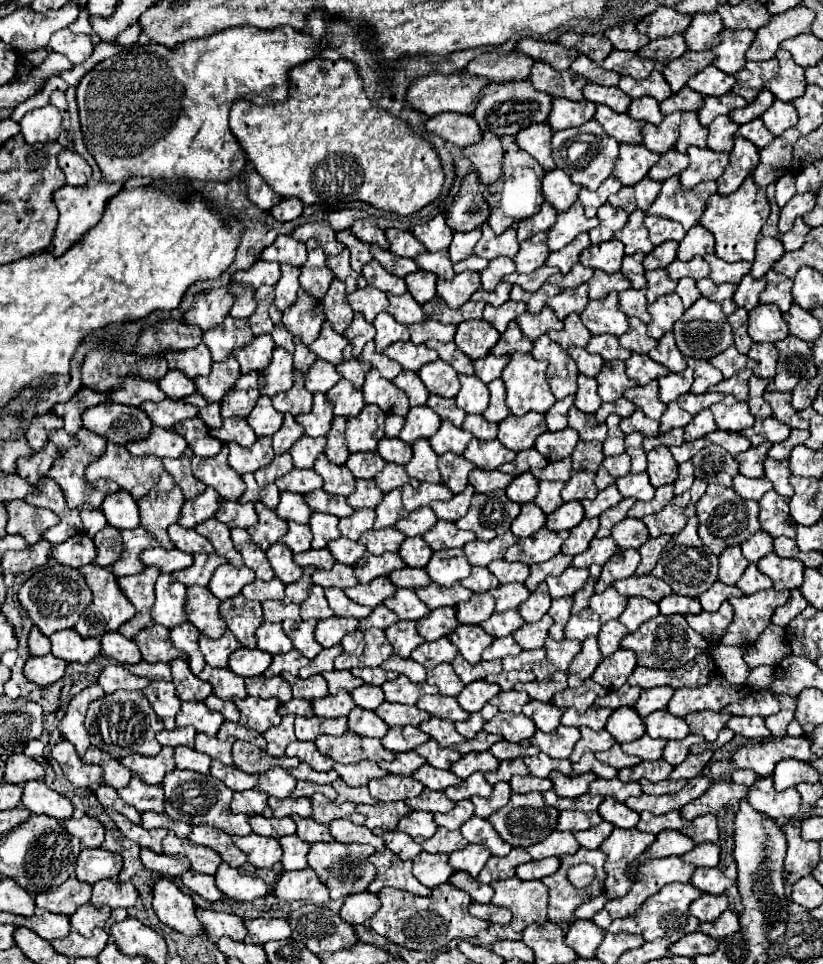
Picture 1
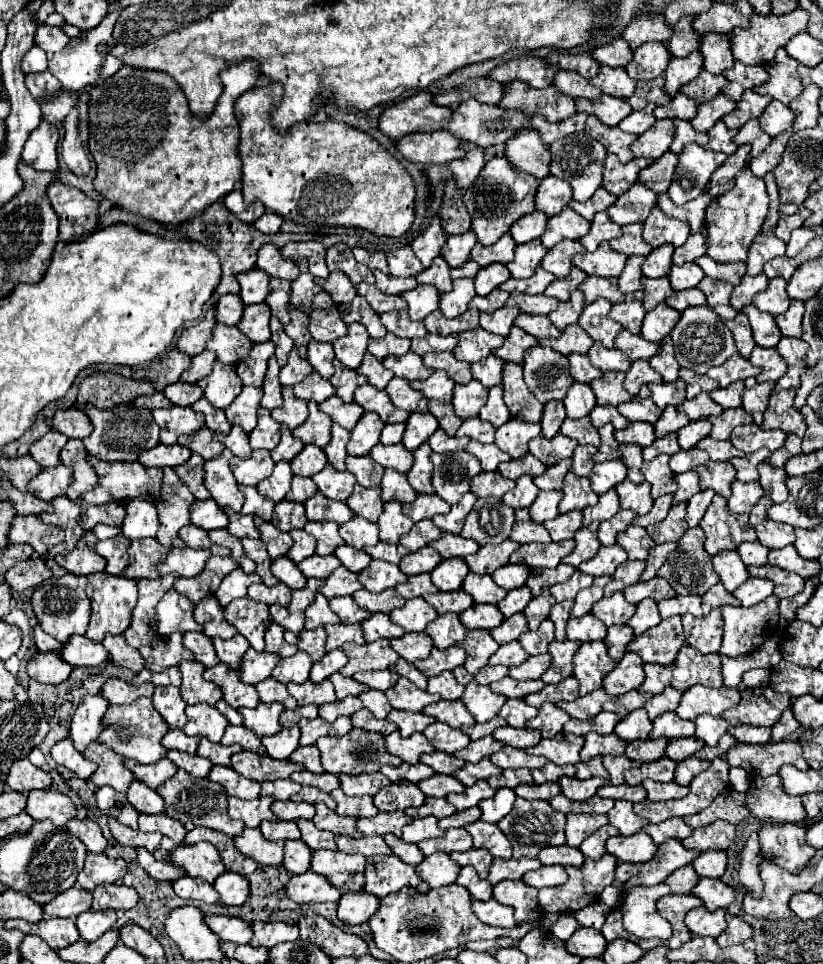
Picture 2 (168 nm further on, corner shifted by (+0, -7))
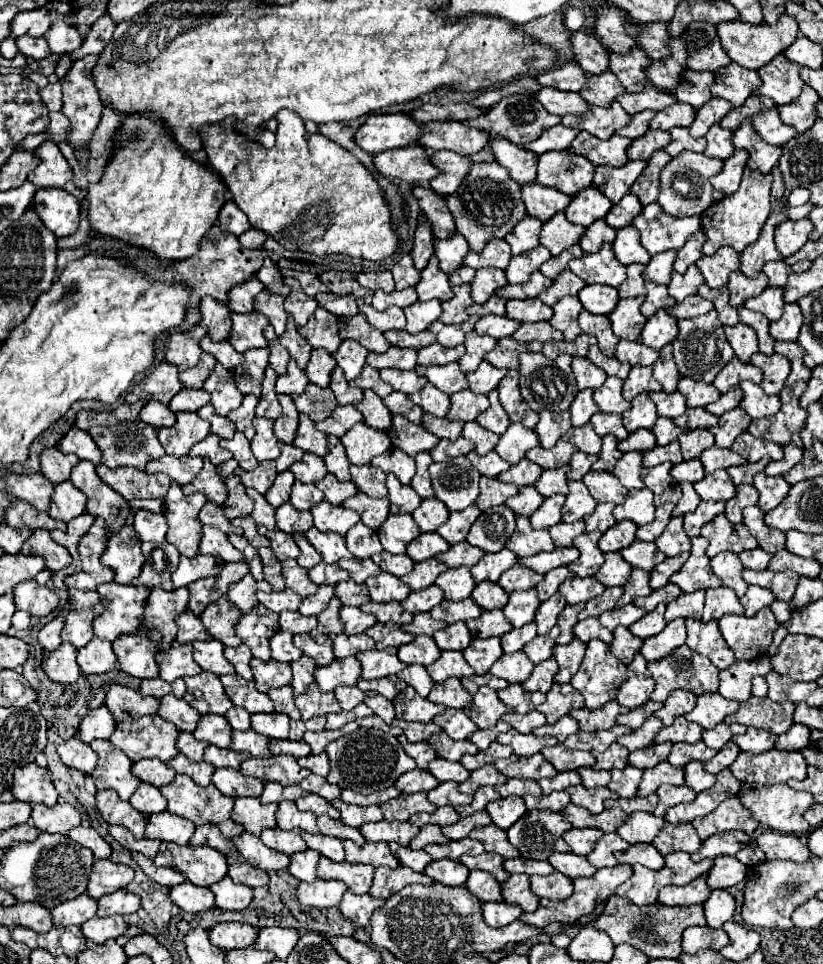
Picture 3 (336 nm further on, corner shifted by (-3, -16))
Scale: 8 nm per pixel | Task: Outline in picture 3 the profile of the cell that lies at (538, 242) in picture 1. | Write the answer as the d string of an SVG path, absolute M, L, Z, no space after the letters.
M537 246L533 248L531 252L525 252L521 256L513 256L511 258L511 264L505 268L505 274L507 274L507 280L511 284L521 284L521 282L527 282L529 276L539 270L539 266L543 262L547 262L551 258L551 254L547 252L545 246Z

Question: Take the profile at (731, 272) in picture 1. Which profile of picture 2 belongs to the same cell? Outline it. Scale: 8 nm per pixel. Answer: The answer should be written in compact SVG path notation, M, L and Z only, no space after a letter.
M702 255L694 263L700 265L706 271L708 277L728 281L730 285L738 285L740 279L742 279L742 275L746 273L746 263L716 263L708 255Z

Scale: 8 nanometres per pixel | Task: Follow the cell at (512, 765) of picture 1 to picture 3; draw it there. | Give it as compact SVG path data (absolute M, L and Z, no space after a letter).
M507 780L505 784L497 784L495 790L505 798L505 796L525 796L525 794L531 794L531 796L541 796L541 788L537 782L533 780Z

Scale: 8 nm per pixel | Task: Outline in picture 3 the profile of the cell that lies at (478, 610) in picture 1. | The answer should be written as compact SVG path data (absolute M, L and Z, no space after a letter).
M491 610L481 612L479 618L465 622L473 638L491 638L491 636L503 636L511 630L511 624L505 620L503 610Z

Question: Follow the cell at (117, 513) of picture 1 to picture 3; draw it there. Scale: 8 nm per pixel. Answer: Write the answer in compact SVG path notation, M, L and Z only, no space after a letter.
M139 510L135 514L135 522L133 522L135 532L139 534L141 542L151 540L151 542L165 542L165 534L167 534L167 522L163 518L163 514L153 514L147 510Z

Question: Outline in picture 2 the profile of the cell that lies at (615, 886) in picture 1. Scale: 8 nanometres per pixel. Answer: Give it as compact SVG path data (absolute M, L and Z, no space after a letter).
M636 831L630 837L618 835L618 837L610 837L606 841L606 851L610 855L614 855L620 861L630 861L630 863L642 863L642 861L650 861L656 855L656 843L652 843L652 839L644 833L644 831Z

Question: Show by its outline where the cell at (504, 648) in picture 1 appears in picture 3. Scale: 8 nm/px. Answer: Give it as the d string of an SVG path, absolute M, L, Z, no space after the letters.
M513 652L513 654L503 654L493 666L491 674L497 678L503 678L507 682L523 682L531 676L533 672L533 662L525 656L525 652Z

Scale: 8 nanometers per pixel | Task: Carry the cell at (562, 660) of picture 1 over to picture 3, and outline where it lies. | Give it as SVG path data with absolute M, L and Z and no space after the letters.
M573 638L571 644L567 644L567 646L555 646L553 658L559 664L559 672L555 674L553 680L557 684L569 682L571 676L577 672L583 656L585 656L585 644L581 640L577 640L577 638Z

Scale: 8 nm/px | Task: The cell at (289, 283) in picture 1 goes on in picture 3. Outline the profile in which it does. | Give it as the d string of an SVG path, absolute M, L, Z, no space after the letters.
M263 290L257 296L257 306L255 306L255 310L259 310L261 314L265 314L269 318L277 336L281 336L285 332L285 322L287 322L287 312L283 310L283 300L285 300L283 296Z

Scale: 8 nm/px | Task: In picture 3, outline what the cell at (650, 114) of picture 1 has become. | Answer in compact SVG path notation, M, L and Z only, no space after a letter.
M645 110L645 112L639 112L639 116L633 116L631 118L631 124L627 124L627 128L621 128L617 134L619 136L625 136L625 138L641 138L647 130L649 130L649 122L651 118L655 116L653 110Z

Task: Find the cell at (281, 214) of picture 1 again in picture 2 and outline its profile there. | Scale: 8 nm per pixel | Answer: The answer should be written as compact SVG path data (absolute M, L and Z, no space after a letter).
M266 213L266 215L262 215L260 219L256 219L252 225L254 225L258 231L262 231L262 233L278 233L278 229L280 229L282 223L284 223L284 219L282 219L280 215L276 215L276 213Z

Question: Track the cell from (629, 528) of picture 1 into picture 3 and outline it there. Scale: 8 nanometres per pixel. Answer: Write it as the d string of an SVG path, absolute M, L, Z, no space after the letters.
M635 540L631 546L619 550L619 554L621 554L633 568L643 568L643 570L651 570L651 568L655 568L659 562L665 560L665 554L663 554L653 542L641 542L641 540Z

